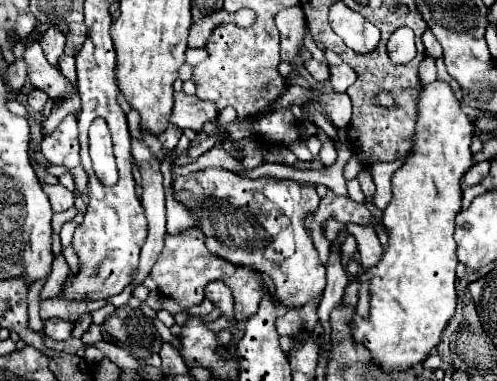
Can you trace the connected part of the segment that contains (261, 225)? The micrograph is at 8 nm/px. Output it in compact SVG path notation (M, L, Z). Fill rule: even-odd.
M210 168L202 172L194 172L190 176L180 176L174 180L174 198L188 206L198 218L198 228L202 228L206 236L206 248L236 264L250 266L262 274L268 274L276 286L276 298L286 308L300 308L310 300L320 300L322 290L326 286L326 268L318 258L318 252L312 244L312 238L304 226L304 218L316 210L320 198L316 194L316 186L302 186L294 180L276 180L276 178L258 178L250 180L238 176L224 168ZM262 188L274 190L274 198L262 194Z

